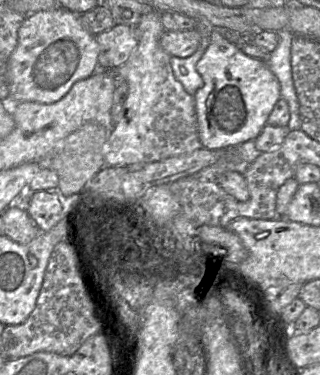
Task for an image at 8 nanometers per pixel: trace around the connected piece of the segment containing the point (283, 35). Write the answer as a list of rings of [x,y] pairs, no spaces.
[[[285,28],[280,30],[278,35],[279,43],[269,54],[267,65],[278,79],[281,97],[285,99],[289,107],[288,130],[299,130],[301,126],[299,102],[291,69],[291,44],[295,34],[289,28]]]

